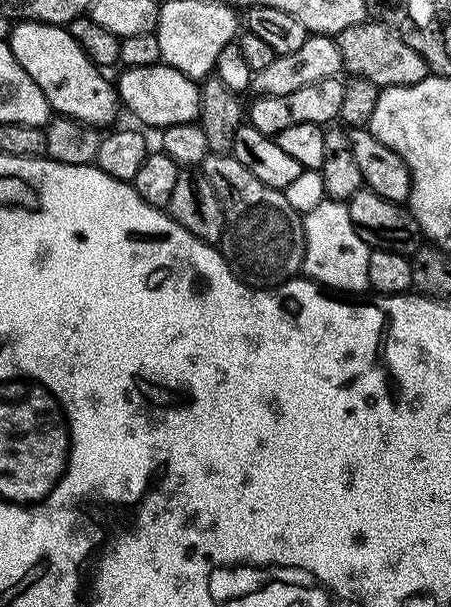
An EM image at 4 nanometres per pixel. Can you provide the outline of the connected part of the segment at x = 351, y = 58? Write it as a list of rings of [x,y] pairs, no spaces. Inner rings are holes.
[[[367,19],[362,24],[348,27],[344,32],[337,34],[336,40],[342,56],[343,70],[349,76],[368,79],[382,89],[393,85],[415,85],[428,75],[426,59],[412,51],[412,47],[404,43],[402,36],[385,23]]]

